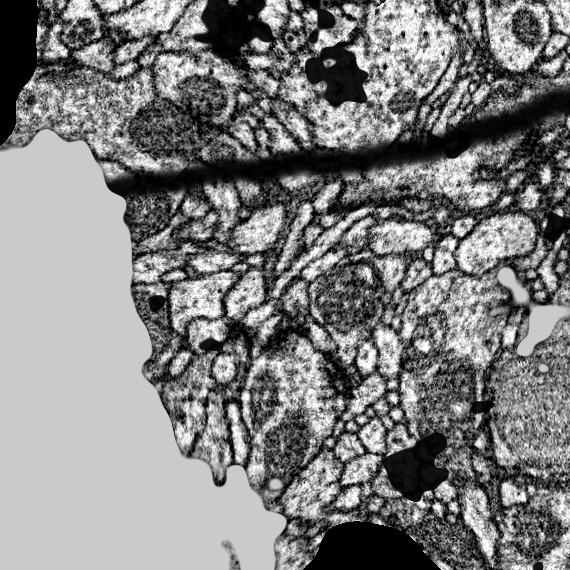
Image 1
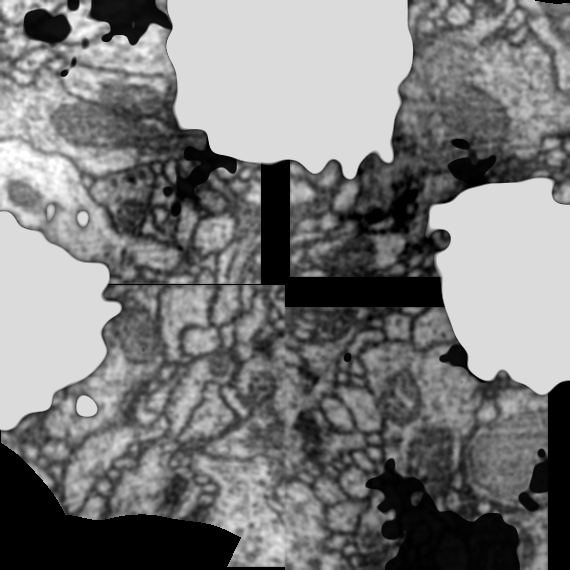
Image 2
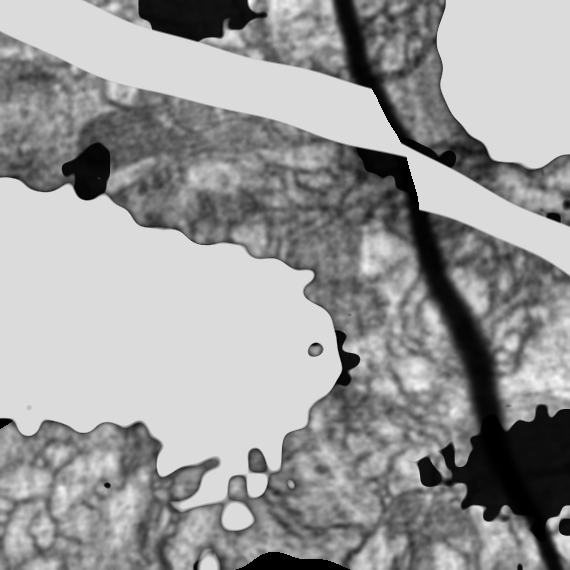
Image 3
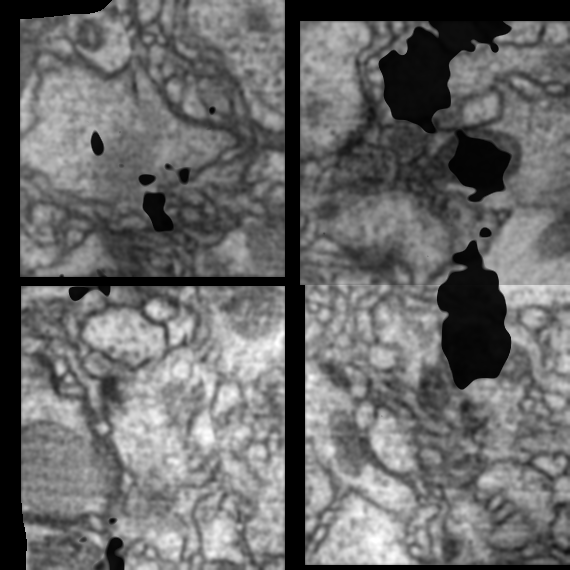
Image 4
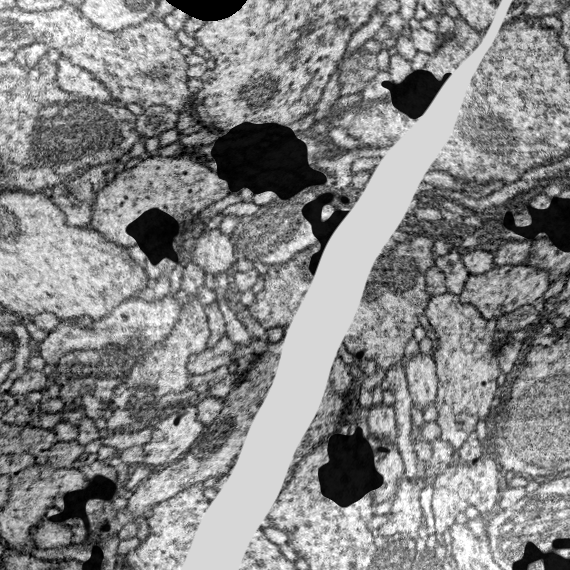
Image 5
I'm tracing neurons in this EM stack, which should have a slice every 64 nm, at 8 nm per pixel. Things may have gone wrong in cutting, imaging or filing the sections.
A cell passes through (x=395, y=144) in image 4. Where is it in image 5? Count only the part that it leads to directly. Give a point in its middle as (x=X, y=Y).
(x=156, y=119)

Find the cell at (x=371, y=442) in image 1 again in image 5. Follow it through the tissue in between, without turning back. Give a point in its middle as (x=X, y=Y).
(x=384, y=422)

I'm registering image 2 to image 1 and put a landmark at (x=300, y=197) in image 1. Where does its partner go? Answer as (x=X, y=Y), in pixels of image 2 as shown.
(x=253, y=209)

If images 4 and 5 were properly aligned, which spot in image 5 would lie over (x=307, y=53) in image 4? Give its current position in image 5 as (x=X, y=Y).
(x=265, y=38)

